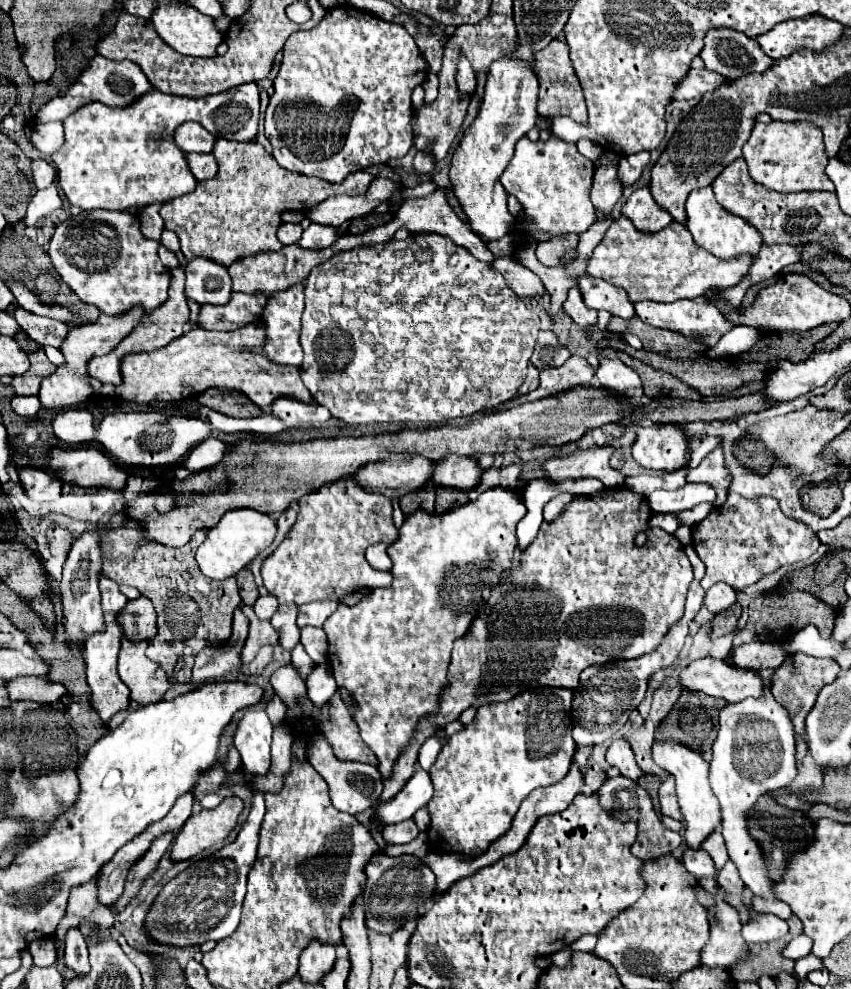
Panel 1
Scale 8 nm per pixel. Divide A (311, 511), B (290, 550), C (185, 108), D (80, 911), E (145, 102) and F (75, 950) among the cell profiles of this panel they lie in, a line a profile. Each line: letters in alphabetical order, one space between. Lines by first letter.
A B
C E
D
F

